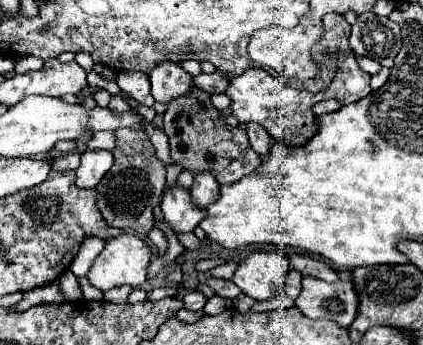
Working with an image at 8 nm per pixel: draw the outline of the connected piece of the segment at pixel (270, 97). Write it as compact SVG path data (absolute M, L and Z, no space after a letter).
M248 69L238 77L232 77L226 95L230 97L232 115L240 123L256 121L262 125L274 141L284 141L290 147L304 145L316 131L316 115L312 113L312 105L320 101L318 95L312 95L298 87L284 87L284 83L264 69Z

